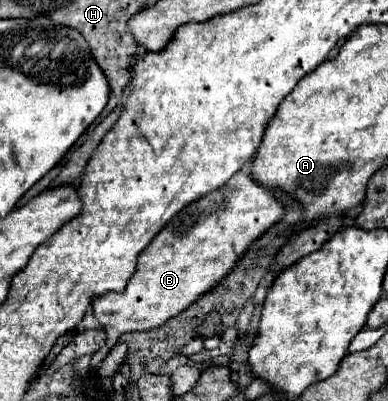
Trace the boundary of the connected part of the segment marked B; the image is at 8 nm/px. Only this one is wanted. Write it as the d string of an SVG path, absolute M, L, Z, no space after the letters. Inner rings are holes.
M247 168L239 170L231 180L227 180L225 186L227 188L217 188L215 192L209 192L207 196L185 206L165 224L165 228L139 254L137 270L123 292L107 292L105 296L93 300L95 318L101 322L107 338L115 338L117 342L119 336L131 330L153 330L163 326L169 318L179 316L203 294L211 292L237 266L249 248L285 216L283 204L267 188L257 184Z

